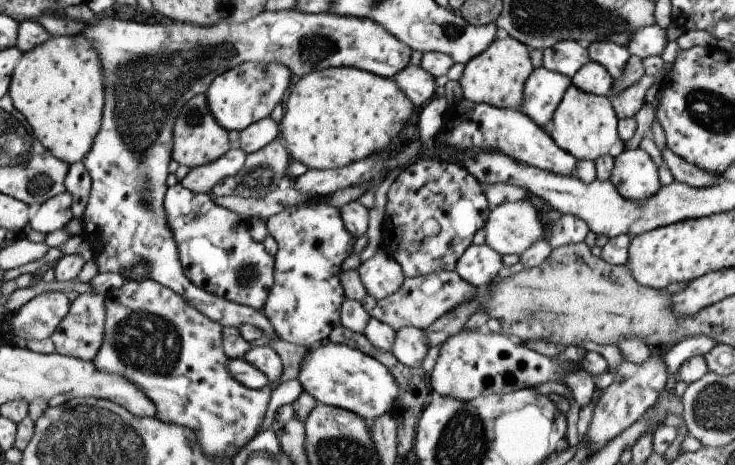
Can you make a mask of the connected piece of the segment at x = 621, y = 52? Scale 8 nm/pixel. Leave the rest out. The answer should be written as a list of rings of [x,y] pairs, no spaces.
[[[609,41],[589,43],[585,47],[590,60],[603,66],[613,81],[622,75],[625,63],[630,57],[625,47]]]

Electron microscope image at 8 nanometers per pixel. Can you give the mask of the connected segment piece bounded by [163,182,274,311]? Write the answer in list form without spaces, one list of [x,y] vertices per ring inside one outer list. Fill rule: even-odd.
[[[179,182],[172,187],[166,187],[163,208],[168,227],[176,242],[184,275],[191,284],[238,305],[261,311],[273,284],[274,257],[265,252],[261,243],[251,239],[248,229],[249,221],[213,203],[212,196],[209,197],[209,194],[191,192],[183,188]]]

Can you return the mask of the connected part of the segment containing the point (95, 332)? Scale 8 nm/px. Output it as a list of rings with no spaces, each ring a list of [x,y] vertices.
[[[93,291],[79,293],[70,302],[67,314],[59,321],[55,330],[49,335],[56,353],[92,361],[99,350],[103,338],[103,325],[106,317],[105,295]]]

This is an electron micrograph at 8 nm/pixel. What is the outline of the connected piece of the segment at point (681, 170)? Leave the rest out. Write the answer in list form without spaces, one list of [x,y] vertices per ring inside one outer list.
[[[667,147],[660,150],[657,157],[665,163],[672,177],[678,183],[683,183],[690,187],[706,187],[715,182],[715,175],[710,175],[695,165],[685,162]]]

